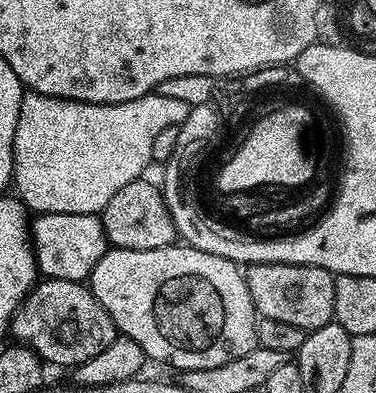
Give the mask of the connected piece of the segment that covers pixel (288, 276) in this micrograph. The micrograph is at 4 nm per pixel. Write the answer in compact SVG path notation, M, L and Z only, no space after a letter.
M251 263L244 272L247 289L258 316L271 321L287 321L307 333L334 322L335 276L315 265L290 263Z

